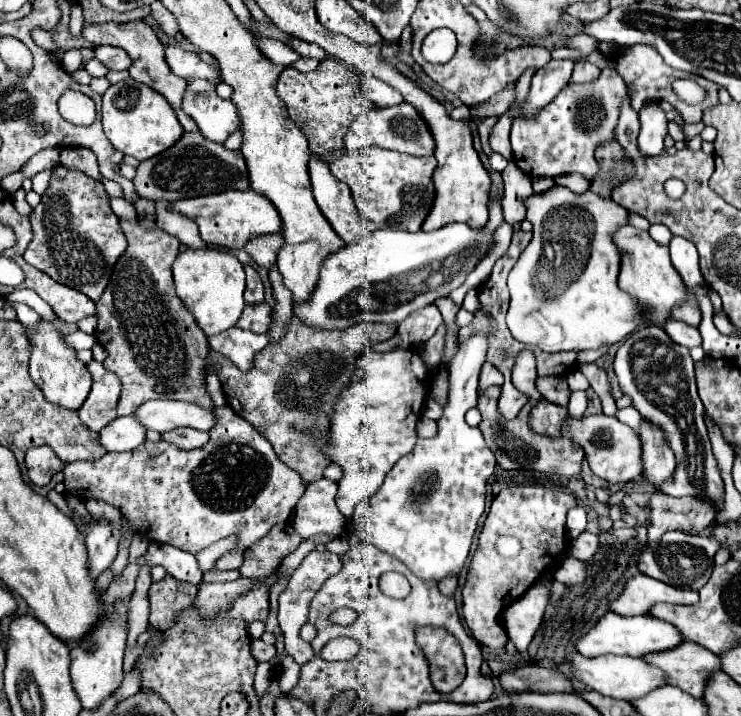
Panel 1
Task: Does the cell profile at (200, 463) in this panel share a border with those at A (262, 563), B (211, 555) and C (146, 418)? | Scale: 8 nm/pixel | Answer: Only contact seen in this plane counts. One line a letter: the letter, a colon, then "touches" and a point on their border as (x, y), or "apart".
A: touches (260, 539)
B: touches (210, 544)
C: touches (215, 420)

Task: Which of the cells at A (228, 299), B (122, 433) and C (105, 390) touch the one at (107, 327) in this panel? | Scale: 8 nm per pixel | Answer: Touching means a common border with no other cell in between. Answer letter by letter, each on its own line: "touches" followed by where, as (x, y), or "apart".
A: touches (182, 300)
B: touches (125, 414)
C: touches (119, 382)

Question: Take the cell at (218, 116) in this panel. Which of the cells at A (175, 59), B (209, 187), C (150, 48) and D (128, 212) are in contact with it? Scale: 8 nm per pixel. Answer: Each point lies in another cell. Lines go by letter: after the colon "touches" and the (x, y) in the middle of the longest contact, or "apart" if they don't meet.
A: touches (203, 79)
B: touches (210, 139)
C: touches (186, 112)
D: apart

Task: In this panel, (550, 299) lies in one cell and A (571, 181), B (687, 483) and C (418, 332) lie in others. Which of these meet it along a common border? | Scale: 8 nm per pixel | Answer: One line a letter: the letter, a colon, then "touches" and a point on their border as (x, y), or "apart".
A: touches (571, 189)
B: touches (634, 331)
C: apart

